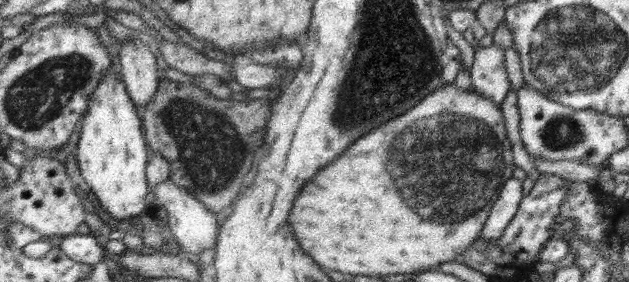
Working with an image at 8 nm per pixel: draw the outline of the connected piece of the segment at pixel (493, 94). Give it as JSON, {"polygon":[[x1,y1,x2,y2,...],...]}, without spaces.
{"polygon":[[489,41,481,43,474,48,473,62,468,73,473,90,499,106,509,90,503,67,503,50]]}

